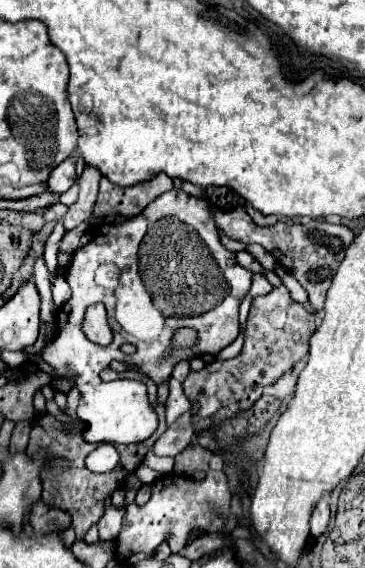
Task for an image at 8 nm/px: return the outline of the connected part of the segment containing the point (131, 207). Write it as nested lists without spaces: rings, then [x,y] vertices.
[[[166,173],[154,175],[148,183],[136,183],[132,187],[116,187],[110,179],[100,181],[100,193],[94,207],[94,217],[122,215],[132,219],[144,211],[144,207],[154,201],[158,195],[174,187],[172,179]]]

